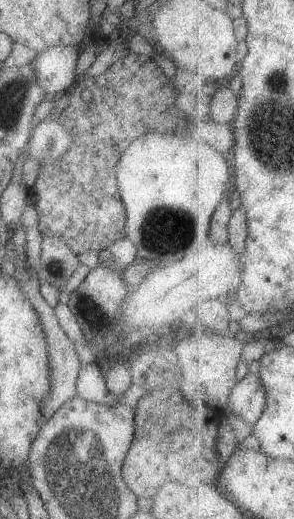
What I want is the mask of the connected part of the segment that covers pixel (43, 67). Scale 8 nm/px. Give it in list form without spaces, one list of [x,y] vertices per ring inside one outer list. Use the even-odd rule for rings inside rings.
[[[70,46],[49,47],[35,52],[30,65],[38,87],[49,99],[70,90],[78,80],[75,74],[78,56],[77,48]]]

